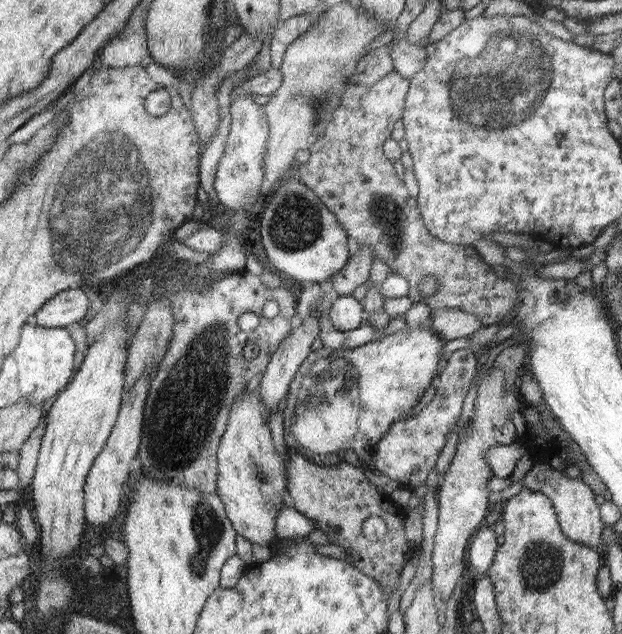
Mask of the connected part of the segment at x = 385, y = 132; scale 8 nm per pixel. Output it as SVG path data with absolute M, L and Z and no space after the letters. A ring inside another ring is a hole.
M395 69L370 87L350 85L333 110L332 120L323 136L308 148L309 160L299 164L295 174L335 214L347 236L354 238L359 246L371 246L375 264L380 261L381 265L390 267L393 273L408 280L410 292L407 301L411 304L423 301L432 308L457 308L479 318L484 327L501 323L514 310L514 306L518 305L516 284L506 277L496 276L474 246L448 244L432 236L418 210L417 197L408 193L404 182L396 175L394 163L384 154L384 141L391 137L396 122L402 118L409 88L409 79L400 76ZM426 276L436 276L436 293L432 297L418 293L418 284Z

